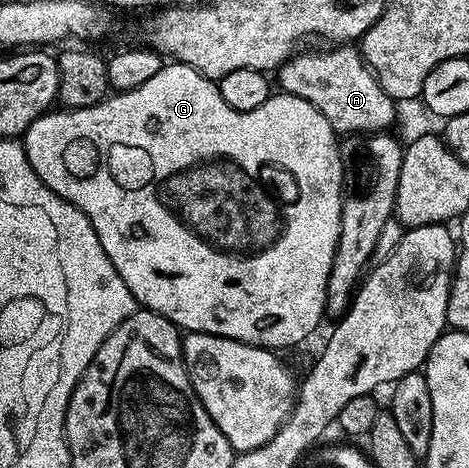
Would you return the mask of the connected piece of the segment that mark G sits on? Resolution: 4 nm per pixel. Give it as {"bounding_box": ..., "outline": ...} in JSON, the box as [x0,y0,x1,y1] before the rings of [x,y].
{"bounding_box":[24,62,344,350],"outline":[[[177,62],[167,63],[164,70],[152,74],[152,78],[148,82],[144,82],[144,86],[136,86],[135,88],[119,91],[117,94],[107,95],[106,99],[100,101],[96,106],[72,108],[69,110],[51,110],[46,115],[36,118],[36,122],[32,122],[32,126],[28,126],[28,130],[24,134],[26,157],[32,166],[32,170],[40,178],[40,182],[44,182],[44,186],[48,186],[48,190],[55,192],[56,195],[67,200],[72,206],[76,206],[86,215],[88,222],[92,222],[92,226],[96,230],[96,238],[100,238],[100,246],[104,246],[104,254],[108,254],[112,266],[116,266],[120,278],[124,278],[128,290],[132,290],[135,301],[143,309],[168,318],[179,330],[216,334],[224,338],[239,340],[243,344],[251,344],[257,348],[268,348],[271,350],[290,348],[293,344],[298,344],[301,340],[308,339],[317,330],[318,323],[324,320],[324,313],[326,311],[326,283],[328,282],[328,274],[332,270],[332,258],[336,254],[336,246],[340,238],[340,218],[342,217],[344,169],[340,162],[340,154],[336,151],[339,143],[339,137],[336,135],[334,129],[327,125],[324,114],[320,114],[316,110],[316,106],[304,104],[300,98],[296,98],[295,96],[274,94],[266,99],[264,106],[256,106],[254,112],[231,112],[230,107],[222,103],[220,90],[216,87],[215,81],[207,80],[204,74],[193,71],[187,64]]]}

